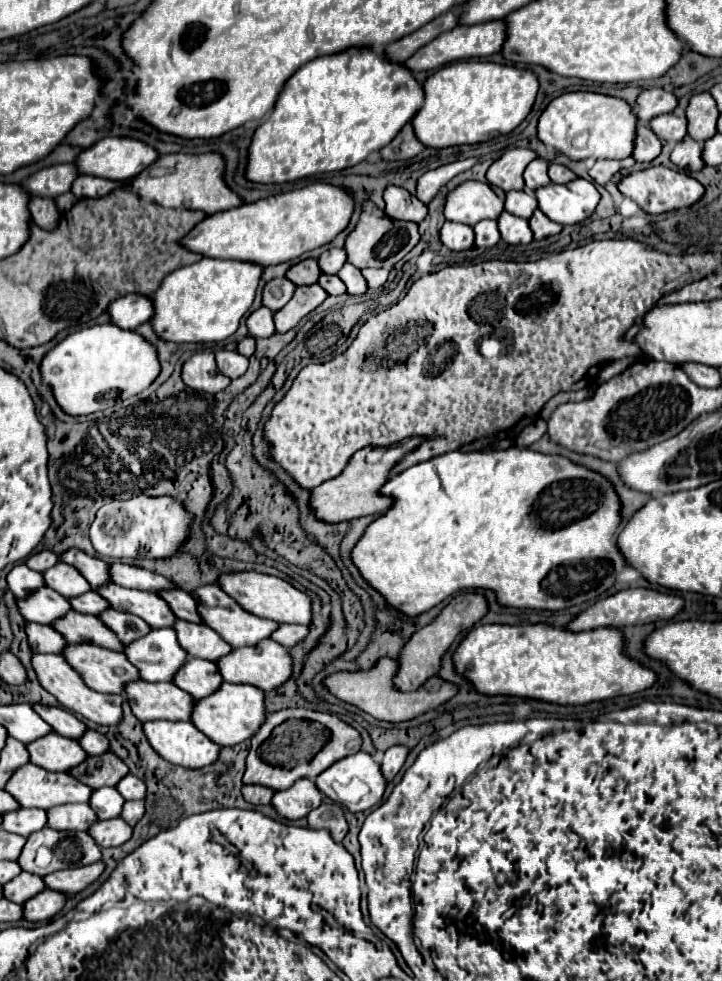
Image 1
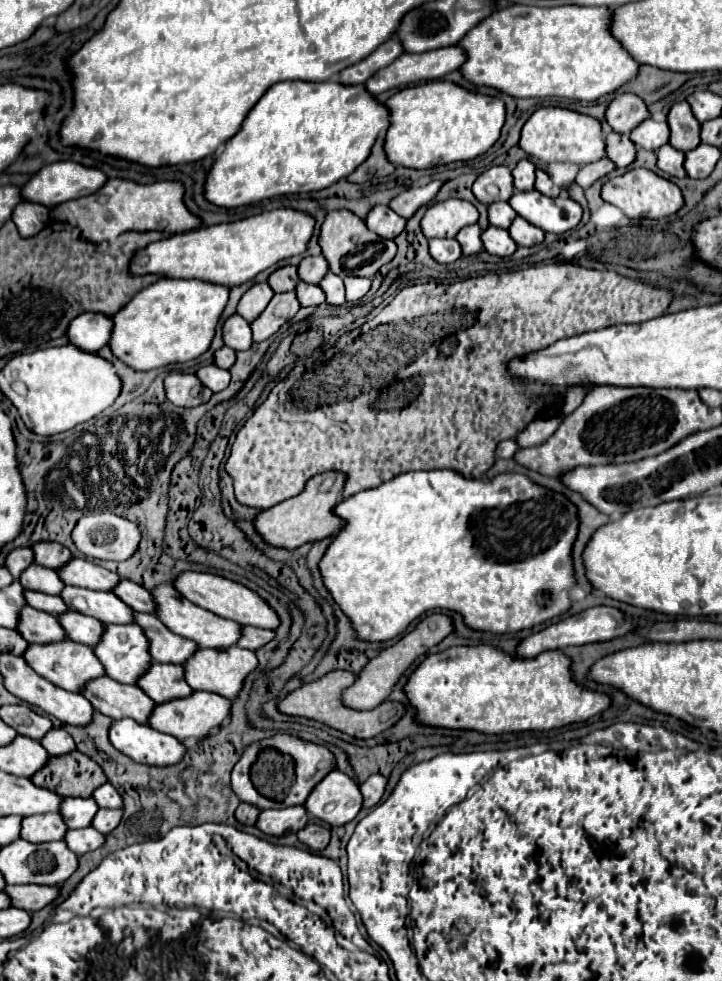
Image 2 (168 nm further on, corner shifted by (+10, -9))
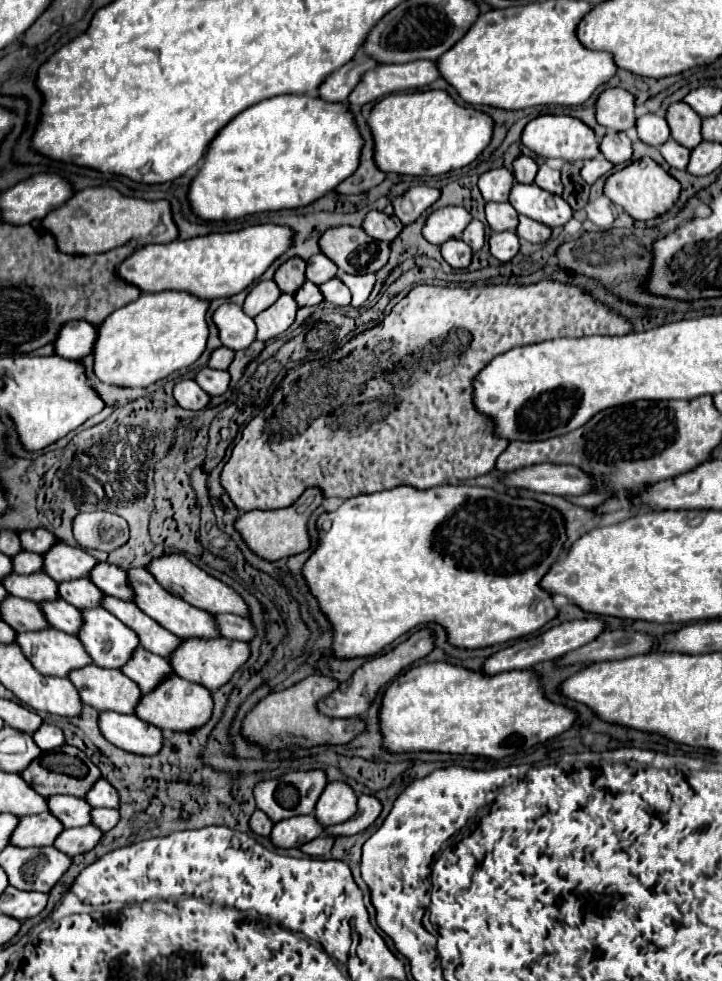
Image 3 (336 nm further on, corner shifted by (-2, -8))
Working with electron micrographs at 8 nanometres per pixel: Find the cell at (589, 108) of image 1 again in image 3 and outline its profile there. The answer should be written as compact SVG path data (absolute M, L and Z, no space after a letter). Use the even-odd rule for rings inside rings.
M544 114L534 120L530 120L522 132L522 142L526 148L536 152L544 158L560 158L566 162L576 160L588 160L596 158L600 154L600 142L596 140L596 134L590 126L586 126L582 120L564 116L564 114Z

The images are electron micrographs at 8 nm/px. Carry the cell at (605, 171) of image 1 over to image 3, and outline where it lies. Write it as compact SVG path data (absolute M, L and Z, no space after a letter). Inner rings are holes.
M602 154L592 158L592 160L586 160L584 162L584 168L582 168L582 178L588 182L588 184L594 184L600 176L608 174L610 170L614 168L614 164L610 160L606 160Z

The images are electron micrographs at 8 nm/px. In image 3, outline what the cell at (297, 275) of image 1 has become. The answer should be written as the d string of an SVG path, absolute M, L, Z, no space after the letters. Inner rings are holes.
M290 258L276 270L276 284L286 294L296 294L300 290L300 284L306 282L306 262L302 258Z

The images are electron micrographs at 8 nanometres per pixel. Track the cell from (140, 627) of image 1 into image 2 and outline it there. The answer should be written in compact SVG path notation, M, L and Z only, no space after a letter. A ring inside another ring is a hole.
M78 611L62 613L62 615L58 615L58 619L60 619L60 625L64 627L64 633L68 639L90 645L90 647L94 647L100 641L100 635L104 631L104 627L98 619L82 615Z

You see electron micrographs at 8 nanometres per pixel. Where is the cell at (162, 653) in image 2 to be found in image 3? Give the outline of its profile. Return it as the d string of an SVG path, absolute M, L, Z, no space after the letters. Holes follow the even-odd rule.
M108 596L108 600L104 600L104 608L112 612L118 620L128 624L140 636L140 644L148 648L150 652L156 652L158 656L170 658L174 650L180 648L180 644L184 642L180 636L162 628L156 620L152 620L132 602L124 602L124 600Z

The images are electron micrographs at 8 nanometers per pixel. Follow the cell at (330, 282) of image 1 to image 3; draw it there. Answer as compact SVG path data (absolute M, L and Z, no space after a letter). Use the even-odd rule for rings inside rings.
M306 280L306 282L302 284L300 292L296 292L294 298L296 298L298 306L316 306L316 304L320 304L320 302L324 300L320 288L318 288L316 284L312 284L310 280Z

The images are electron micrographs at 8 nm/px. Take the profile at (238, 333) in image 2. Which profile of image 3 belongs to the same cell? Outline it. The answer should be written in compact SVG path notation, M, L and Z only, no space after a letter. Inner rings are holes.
M222 304L214 312L214 322L220 330L220 340L226 348L246 350L256 340L256 324L236 304Z

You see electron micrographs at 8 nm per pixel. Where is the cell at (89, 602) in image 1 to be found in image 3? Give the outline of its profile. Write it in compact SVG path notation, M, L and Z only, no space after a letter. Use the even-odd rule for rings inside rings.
M36 572L36 576L8 576L8 580L2 582L12 596L32 600L32 602L46 602L46 600L60 600L58 596L58 584L48 576Z

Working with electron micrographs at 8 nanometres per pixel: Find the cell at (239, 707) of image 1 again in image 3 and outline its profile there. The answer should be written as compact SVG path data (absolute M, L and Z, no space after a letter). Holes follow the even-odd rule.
M170 676L168 680L164 680L164 684L160 684L160 688L156 688L156 692L144 694L136 708L136 716L140 716L144 722L174 732L192 732L196 728L202 728L212 718L212 712L214 712L212 692L180 676Z

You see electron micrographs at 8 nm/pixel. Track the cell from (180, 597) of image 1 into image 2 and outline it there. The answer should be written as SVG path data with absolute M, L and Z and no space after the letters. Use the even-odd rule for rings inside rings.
M120 579L120 585L116 585L116 589L112 589L116 593L116 597L120 597L130 609L134 611L142 611L142 613L154 613L154 601L150 591L146 591L142 585L136 585L134 581L128 579Z

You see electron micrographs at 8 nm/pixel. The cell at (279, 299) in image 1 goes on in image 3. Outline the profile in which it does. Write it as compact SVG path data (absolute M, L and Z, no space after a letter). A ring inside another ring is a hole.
M262 280L262 282L258 282L252 290L250 290L250 294L246 296L246 300L244 300L244 306L242 306L242 310L250 316L250 318L254 318L254 316L258 316L260 312L264 312L268 306L272 306L278 298L280 298L280 288L278 288L278 284L274 282L274 280Z

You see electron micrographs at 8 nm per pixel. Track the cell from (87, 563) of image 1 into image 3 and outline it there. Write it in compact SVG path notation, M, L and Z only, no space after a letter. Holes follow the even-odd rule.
M42 528L36 532L22 532L20 542L24 544L24 550L36 552L36 554L46 554L58 540L50 532L44 532Z

